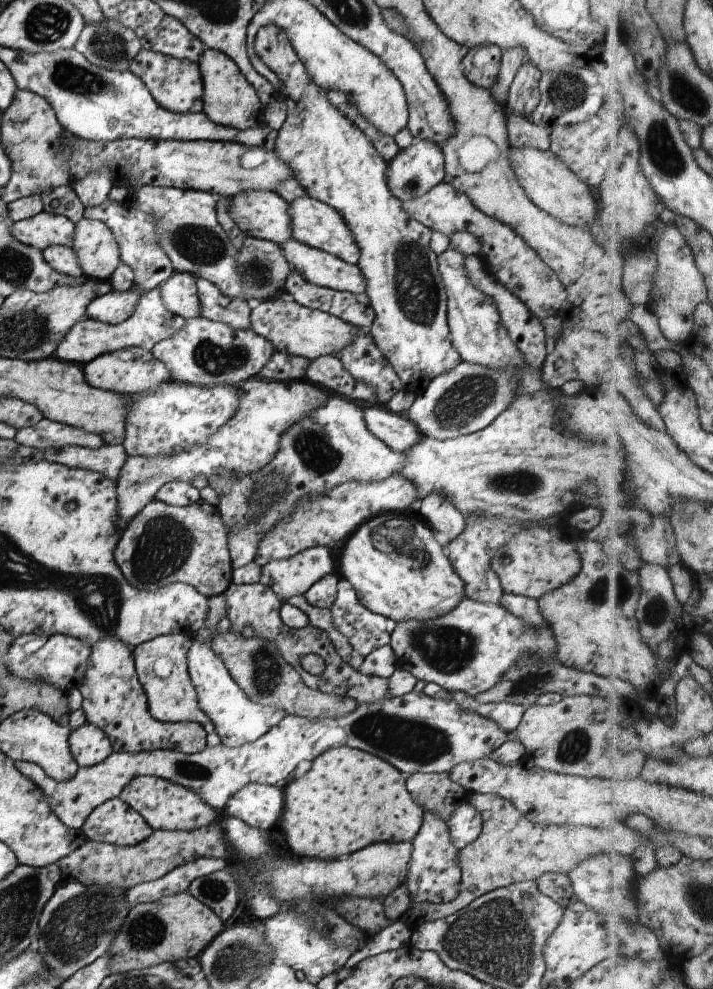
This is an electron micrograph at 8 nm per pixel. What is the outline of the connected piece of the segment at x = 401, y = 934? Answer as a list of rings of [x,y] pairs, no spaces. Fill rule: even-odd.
[[[398,920],[384,928],[365,942],[360,950],[352,954],[352,958],[346,962],[344,968],[353,969],[367,957],[374,957],[378,954],[400,949],[410,943],[413,929],[410,929],[402,920]]]

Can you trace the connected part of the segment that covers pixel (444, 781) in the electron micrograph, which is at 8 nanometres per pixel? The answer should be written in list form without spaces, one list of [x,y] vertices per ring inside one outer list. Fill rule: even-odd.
[[[448,772],[414,773],[406,780],[406,789],[414,802],[426,812],[434,812],[444,820],[469,801],[470,794]]]

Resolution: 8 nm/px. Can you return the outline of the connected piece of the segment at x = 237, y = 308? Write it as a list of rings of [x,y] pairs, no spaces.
[[[196,278],[196,286],[202,306],[200,316],[230,324],[238,330],[250,329],[251,305],[240,298],[228,298],[212,282],[204,278]]]

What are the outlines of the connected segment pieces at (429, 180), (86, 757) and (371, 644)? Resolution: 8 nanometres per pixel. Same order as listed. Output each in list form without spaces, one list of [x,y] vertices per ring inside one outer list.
[[[414,140],[411,146],[402,149],[387,164],[387,186],[394,198],[402,202],[410,202],[414,198],[424,196],[426,192],[436,188],[445,178],[445,161],[442,150],[430,140]]]
[[[88,722],[70,734],[70,751],[79,768],[100,764],[113,753],[110,738]]]
[[[352,588],[338,590],[330,610],[334,628],[346,636],[355,653],[365,658],[373,650],[390,644],[397,623],[367,610]]]

